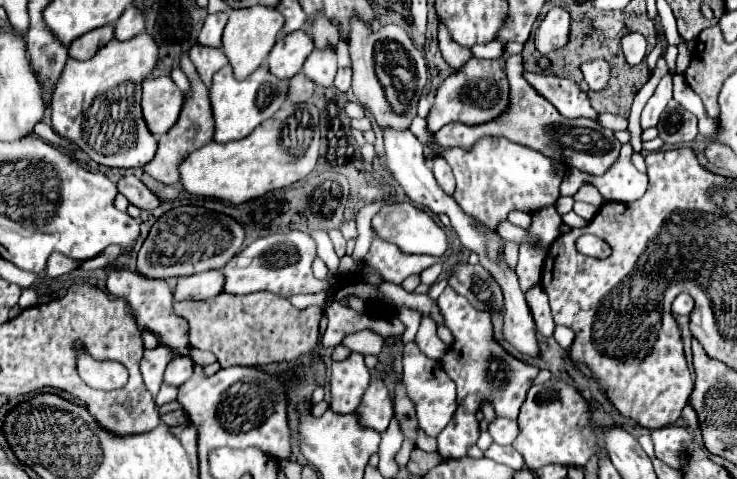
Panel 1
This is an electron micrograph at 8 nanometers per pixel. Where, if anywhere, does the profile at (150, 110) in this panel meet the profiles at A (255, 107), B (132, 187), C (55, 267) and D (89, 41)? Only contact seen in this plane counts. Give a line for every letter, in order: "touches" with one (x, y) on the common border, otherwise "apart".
A: apart
B: apart
C: apart
D: apart

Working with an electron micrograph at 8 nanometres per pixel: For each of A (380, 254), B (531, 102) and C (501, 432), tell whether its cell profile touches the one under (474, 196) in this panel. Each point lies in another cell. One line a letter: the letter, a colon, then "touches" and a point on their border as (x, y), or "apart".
A: apart
B: touches (506, 139)
C: apart

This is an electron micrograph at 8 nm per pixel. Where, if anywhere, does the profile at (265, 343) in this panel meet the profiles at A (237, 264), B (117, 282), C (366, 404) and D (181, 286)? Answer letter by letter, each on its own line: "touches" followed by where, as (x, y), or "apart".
A: touches (254, 292)
B: touches (185, 320)
C: apart
D: touches (198, 300)

